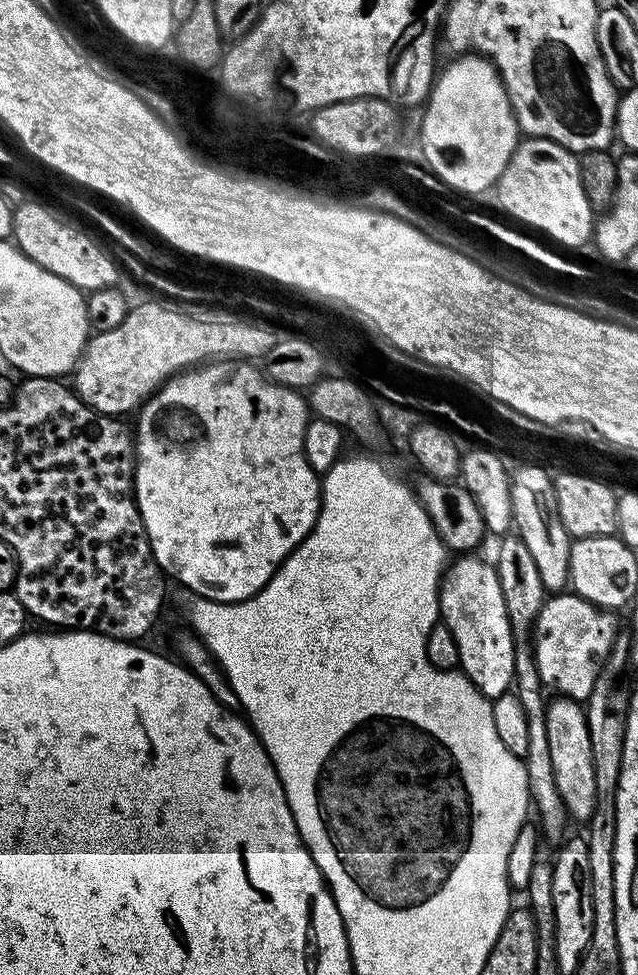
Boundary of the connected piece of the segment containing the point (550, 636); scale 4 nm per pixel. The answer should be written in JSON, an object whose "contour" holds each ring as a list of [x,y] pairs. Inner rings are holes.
{"contour":[[[568,590],[549,595],[541,606],[531,633],[532,654],[543,687],[553,688],[556,694],[570,700],[587,701],[608,657],[612,639],[616,637],[616,616],[615,611],[599,608]]]}

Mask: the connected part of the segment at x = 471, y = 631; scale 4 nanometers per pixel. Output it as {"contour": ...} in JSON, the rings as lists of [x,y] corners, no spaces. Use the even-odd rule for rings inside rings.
{"contour":[[[460,554],[456,561],[447,565],[440,581],[440,616],[443,624],[454,634],[458,646],[459,667],[469,682],[482,695],[495,698],[509,691],[515,681],[515,646],[512,640],[511,623],[508,620],[506,602],[503,601],[502,586],[497,569],[479,560],[476,554]]]}

